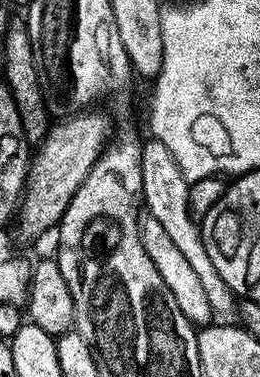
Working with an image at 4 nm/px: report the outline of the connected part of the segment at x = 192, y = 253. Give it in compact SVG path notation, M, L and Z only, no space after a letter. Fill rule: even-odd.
M157 141L145 144L142 151L142 169L144 176L143 200L151 218L164 226L164 231L171 238L176 249L180 250L192 266L193 272L200 279L205 296L215 316L222 321L233 320L237 316L237 300L229 285L220 277L218 270L208 256L206 243L203 241L201 228L190 213L191 184L183 175L183 170L177 165L172 153L167 147ZM231 318L231 319L230 319Z

